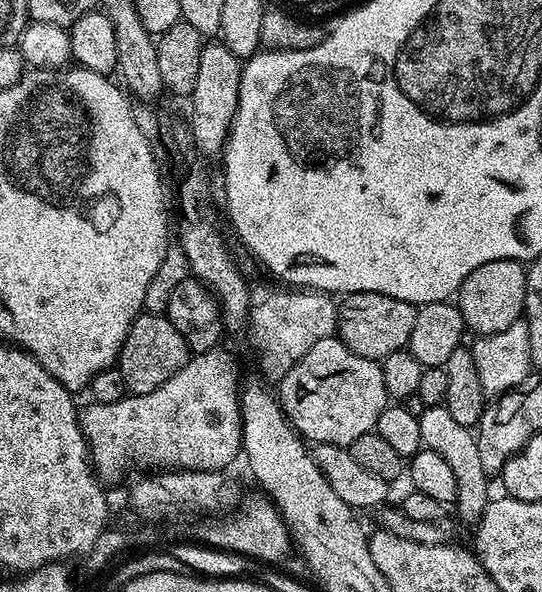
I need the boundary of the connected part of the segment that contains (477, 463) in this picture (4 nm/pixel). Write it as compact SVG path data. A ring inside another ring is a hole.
M443 404L426 406L425 410L417 415L417 419L422 447L439 452L439 456L443 456L455 471L455 480L459 484L455 509L470 520L480 518L491 501L491 493L489 494L491 476L483 468L483 459L479 456L474 431L470 427L459 424L459 420L455 420L455 416L451 416L451 412Z

